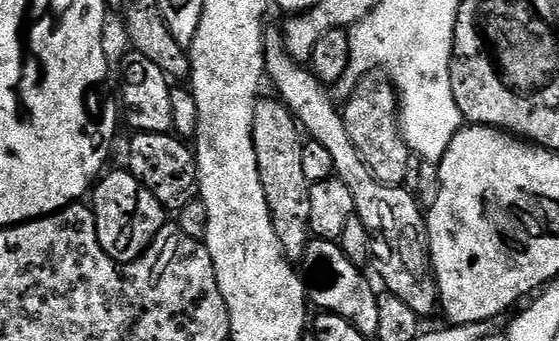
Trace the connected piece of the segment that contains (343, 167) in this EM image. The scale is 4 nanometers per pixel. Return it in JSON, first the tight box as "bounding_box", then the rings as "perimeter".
{"bounding_box":[265,29,440,317],"perimeter":[[[274,29],[266,32],[266,74],[265,78],[271,83],[278,92],[277,98],[294,114],[298,120],[298,126],[313,142],[324,145],[332,157],[334,175],[344,185],[348,185],[348,190],[352,193],[354,202],[354,213],[364,221],[364,229],[368,229],[370,234],[370,249],[372,252],[373,270],[378,270],[378,275],[382,278],[382,287],[391,291],[400,301],[405,301],[412,308],[412,313],[419,317],[427,317],[433,311],[437,312],[440,307],[438,297],[438,282],[434,279],[434,264],[430,261],[430,241],[426,233],[426,215],[420,206],[417,198],[413,194],[406,192],[405,186],[393,187],[384,185],[376,181],[372,169],[364,165],[360,153],[356,153],[356,145],[352,145],[352,137],[348,137],[348,129],[344,129],[344,121],[339,104],[334,104],[330,97],[327,84],[322,83],[309,66],[298,63],[286,48],[286,41],[281,30]]]}

